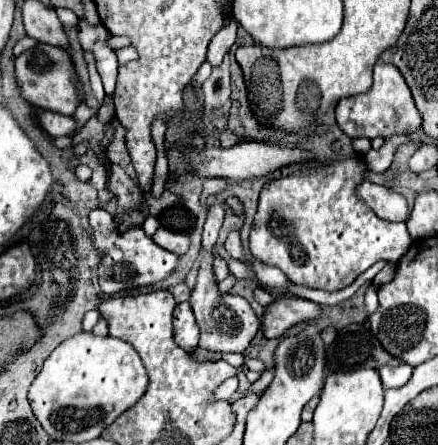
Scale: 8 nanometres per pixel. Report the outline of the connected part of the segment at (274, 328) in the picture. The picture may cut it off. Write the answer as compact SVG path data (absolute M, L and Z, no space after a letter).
M277 297L271 305L265 307L261 319L261 331L265 339L281 337L291 325L319 317L321 309L317 303L311 303L301 297Z

